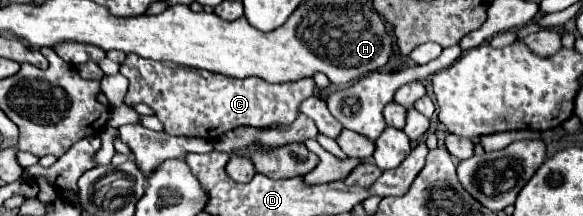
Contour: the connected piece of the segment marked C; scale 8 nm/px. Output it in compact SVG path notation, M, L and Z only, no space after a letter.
M127 54L127 60L121 64L121 74L129 80L129 92L125 96L127 106L143 102L159 116L169 135L197 136L209 142L237 126L265 128L271 124L291 124L299 116L301 102L317 88L313 78L271 84L261 78L231 78L191 66L165 66L135 54Z

